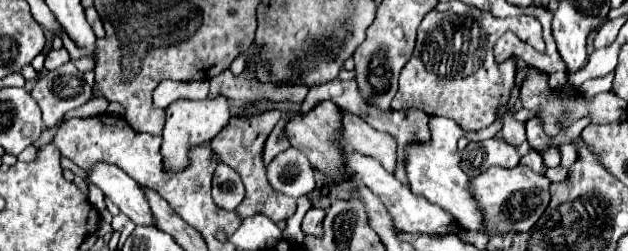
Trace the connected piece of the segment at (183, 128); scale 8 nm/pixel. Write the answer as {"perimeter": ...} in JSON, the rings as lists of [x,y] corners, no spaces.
{"perimeter":[[[217,96],[215,100],[177,100],[167,106],[167,122],[163,130],[163,166],[167,172],[183,172],[189,166],[189,150],[191,146],[209,144],[231,120],[227,98]]]}

